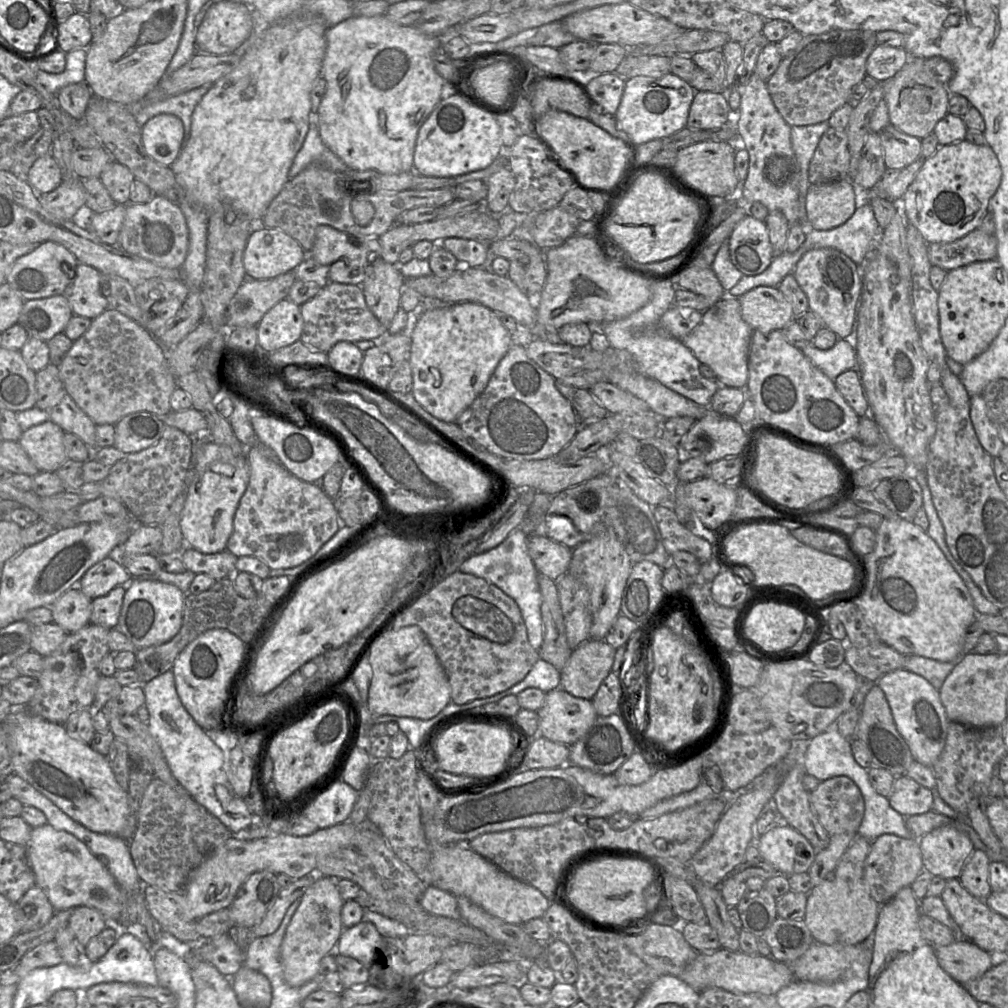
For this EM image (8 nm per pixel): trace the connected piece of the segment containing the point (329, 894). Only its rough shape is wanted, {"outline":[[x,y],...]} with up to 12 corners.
{"outline":[[316,875],[286,929],[287,984],[318,974],[344,930],[337,880]]}

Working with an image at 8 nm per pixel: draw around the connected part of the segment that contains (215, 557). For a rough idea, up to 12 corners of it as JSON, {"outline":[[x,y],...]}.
{"outline":[[185,547],[180,558],[195,574],[233,577],[239,557],[227,549],[204,554]]}

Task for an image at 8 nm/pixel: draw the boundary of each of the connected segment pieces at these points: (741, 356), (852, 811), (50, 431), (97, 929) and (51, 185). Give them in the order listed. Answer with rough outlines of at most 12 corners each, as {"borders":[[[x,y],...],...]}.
{"borders":[[[725,291],[680,341],[744,389],[754,330]],[[846,776],[809,794],[829,836],[857,833],[865,804]],[[47,420],[18,443],[39,472],[68,459],[64,434]],[[78,906],[68,926],[82,946],[108,926],[96,909]],[[50,153],[33,163],[27,181],[38,194],[62,183]]]}

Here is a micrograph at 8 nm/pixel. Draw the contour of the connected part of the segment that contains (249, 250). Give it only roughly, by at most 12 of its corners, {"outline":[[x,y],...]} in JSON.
{"outline":[[278,228],[252,231],[246,279],[293,272],[307,253]]}

